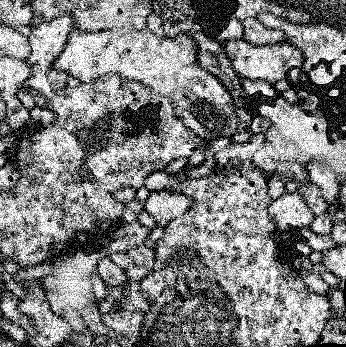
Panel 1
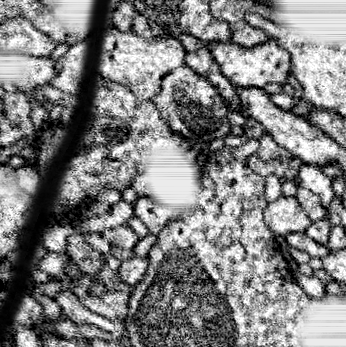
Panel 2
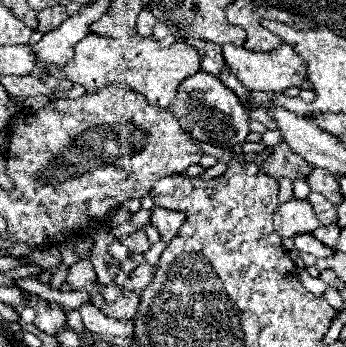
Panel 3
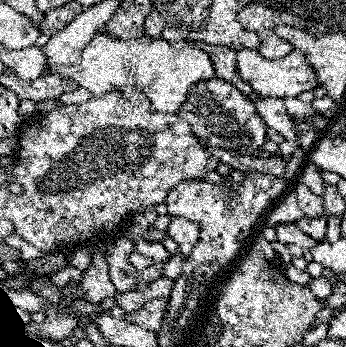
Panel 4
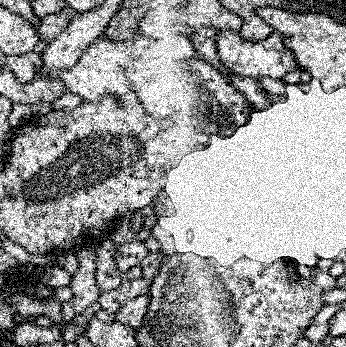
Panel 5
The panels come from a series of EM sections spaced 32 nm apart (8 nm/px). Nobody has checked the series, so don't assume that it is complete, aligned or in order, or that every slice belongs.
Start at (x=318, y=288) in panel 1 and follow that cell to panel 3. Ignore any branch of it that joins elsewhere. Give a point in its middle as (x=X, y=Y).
(x=316, y=286)

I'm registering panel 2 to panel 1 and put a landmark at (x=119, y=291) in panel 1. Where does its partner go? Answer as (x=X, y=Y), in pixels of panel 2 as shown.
(x=96, y=274)

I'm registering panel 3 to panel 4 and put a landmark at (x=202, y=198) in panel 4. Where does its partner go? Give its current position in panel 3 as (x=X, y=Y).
(x=186, y=190)

